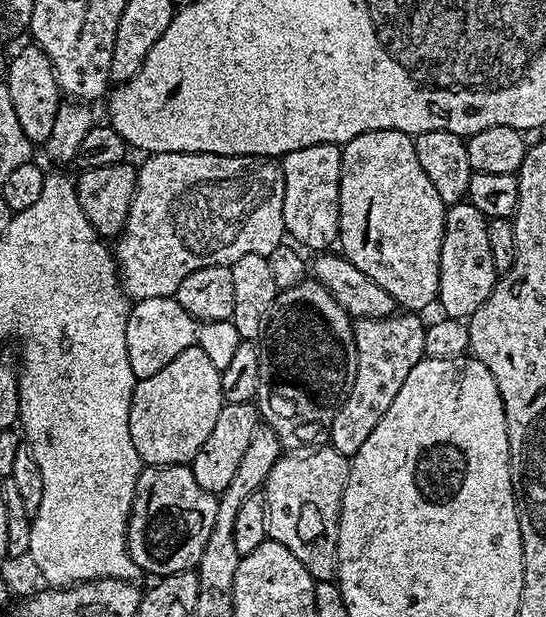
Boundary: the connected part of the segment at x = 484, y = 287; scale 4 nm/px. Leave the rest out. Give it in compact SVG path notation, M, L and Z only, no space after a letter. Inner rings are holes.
M473 204L451 205L444 214L444 237L438 282L438 308L450 320L467 321L469 316L490 298L498 273L494 258L490 258L489 217L483 216Z

